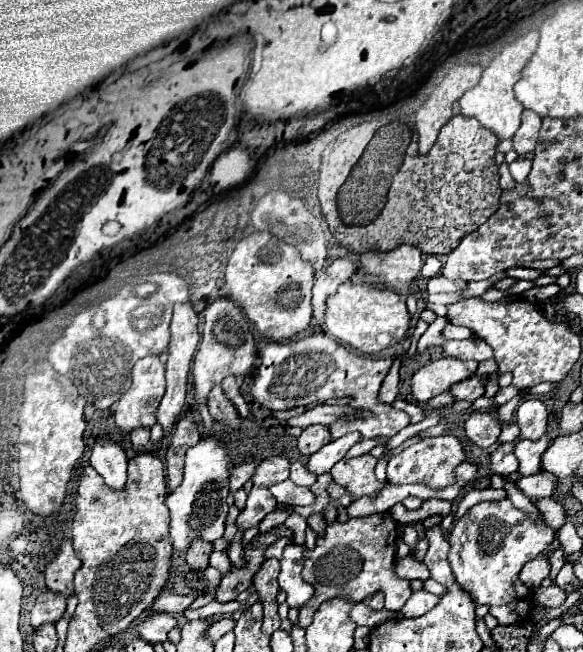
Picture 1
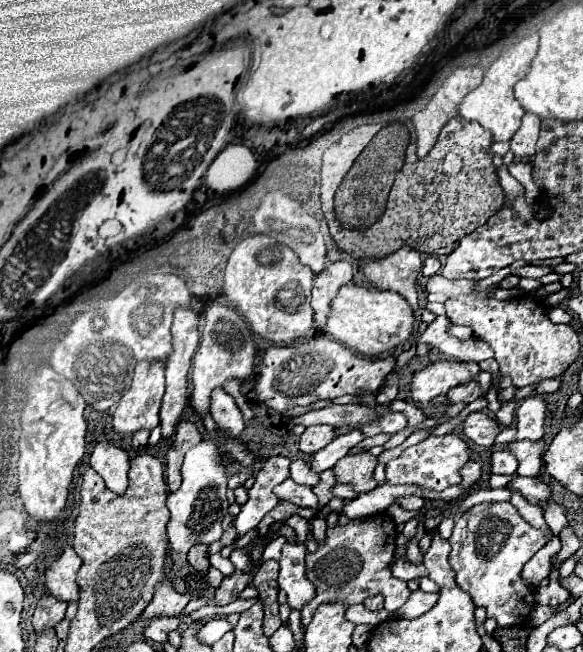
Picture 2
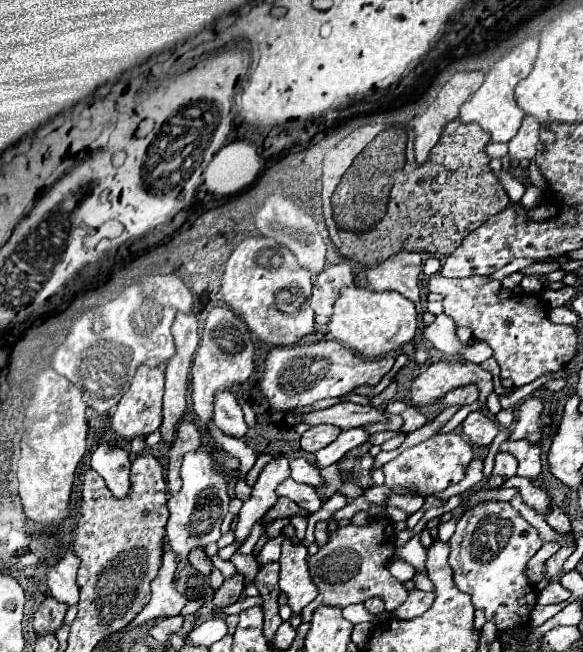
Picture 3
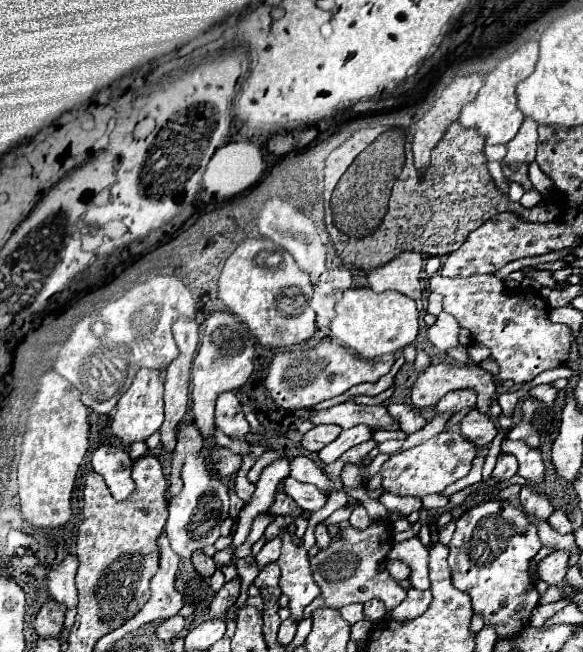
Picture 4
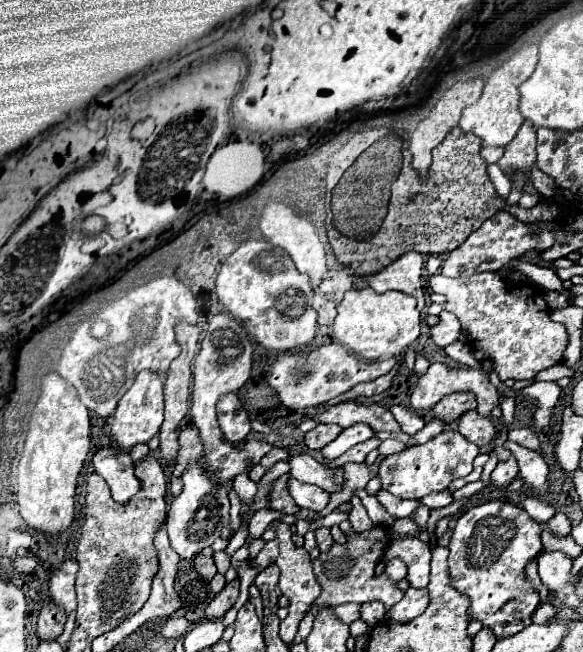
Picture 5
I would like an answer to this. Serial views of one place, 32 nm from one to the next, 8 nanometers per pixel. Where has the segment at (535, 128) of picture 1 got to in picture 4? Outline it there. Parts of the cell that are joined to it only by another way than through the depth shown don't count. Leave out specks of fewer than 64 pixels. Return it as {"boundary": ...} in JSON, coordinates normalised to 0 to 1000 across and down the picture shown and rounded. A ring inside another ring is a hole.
{"boundary":[[[902,181],[889,206],[882,209],[878,218],[868,224],[868,239],[861,245],[861,255],[882,255],[882,252],[913,252],[919,239],[919,187]]]}

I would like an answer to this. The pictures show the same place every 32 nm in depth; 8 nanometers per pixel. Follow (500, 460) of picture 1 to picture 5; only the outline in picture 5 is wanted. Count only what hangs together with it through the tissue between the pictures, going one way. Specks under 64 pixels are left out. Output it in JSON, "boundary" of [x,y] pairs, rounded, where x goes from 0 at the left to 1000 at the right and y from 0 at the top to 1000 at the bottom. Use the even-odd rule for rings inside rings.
{"boundary":[[[878,699],[868,709],[854,709],[854,715],[844,724],[840,742],[851,748],[868,748],[885,733],[885,727],[889,727],[889,712],[885,712],[885,702]]]}

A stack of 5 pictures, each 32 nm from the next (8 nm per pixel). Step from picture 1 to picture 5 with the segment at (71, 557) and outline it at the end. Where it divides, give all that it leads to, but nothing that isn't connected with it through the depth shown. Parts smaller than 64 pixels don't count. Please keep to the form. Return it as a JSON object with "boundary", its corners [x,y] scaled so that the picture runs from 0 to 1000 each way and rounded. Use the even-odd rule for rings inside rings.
{"boundary":[[[113,859],[106,871],[86,883],[86,914],[103,933],[110,933],[113,942],[127,939],[130,933],[130,905],[127,905],[130,880],[134,880],[134,862]]]}

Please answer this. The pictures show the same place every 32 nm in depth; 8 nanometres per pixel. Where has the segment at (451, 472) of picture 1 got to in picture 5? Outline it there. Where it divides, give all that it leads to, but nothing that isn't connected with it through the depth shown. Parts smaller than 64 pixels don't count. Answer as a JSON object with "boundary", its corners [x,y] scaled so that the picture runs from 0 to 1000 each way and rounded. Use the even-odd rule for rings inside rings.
{"boundary":[[[762,660],[748,672],[734,675],[731,681],[714,681],[686,696],[672,696],[652,709],[648,730],[655,739],[655,748],[672,755],[683,764],[710,764],[720,767],[724,761],[762,752],[772,745],[775,736],[803,730],[810,724],[810,706],[820,699],[820,684],[803,678],[789,663]]]}

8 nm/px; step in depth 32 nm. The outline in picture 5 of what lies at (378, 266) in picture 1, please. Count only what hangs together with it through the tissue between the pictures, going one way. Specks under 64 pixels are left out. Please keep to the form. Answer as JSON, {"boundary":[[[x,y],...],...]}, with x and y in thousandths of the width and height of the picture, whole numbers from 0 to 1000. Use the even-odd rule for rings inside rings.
{"boundary":[[[696,387],[666,411],[631,426],[631,436],[659,451],[666,445],[683,445],[703,451],[717,460],[717,472],[727,472],[727,442],[724,442],[724,402],[727,393],[720,387]]]}

